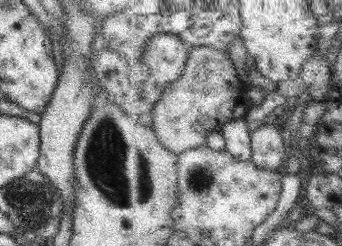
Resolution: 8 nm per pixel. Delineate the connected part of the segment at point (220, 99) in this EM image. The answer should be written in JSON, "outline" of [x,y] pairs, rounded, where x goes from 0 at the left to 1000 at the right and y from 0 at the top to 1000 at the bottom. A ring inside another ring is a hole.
{"outline":[[[550,183],[550,248],[532,313],[497,350],[494,382],[477,390],[477,407],[465,407],[465,423],[447,443],[447,528],[465,569],[518,634],[561,602],[605,589],[617,537],[646,533],[675,488],[716,484],[722,439],[740,443],[740,427],[725,411],[725,346],[702,313],[673,215],[635,203],[629,191]]]}

